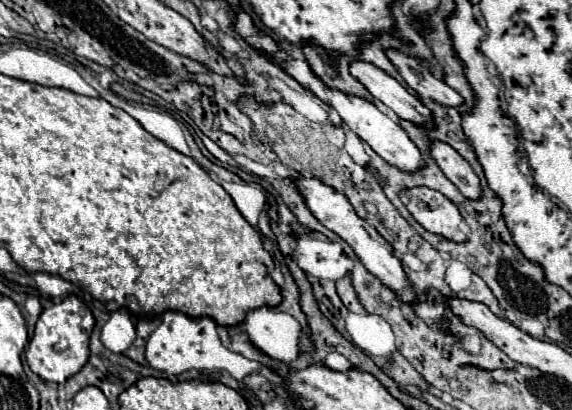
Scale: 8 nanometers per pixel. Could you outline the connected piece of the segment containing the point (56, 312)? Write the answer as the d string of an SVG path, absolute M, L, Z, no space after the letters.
M73 294L45 308L35 324L35 334L25 352L25 360L29 368L47 382L65 384L65 380L77 374L89 360L89 336L93 324L95 320L91 310Z

